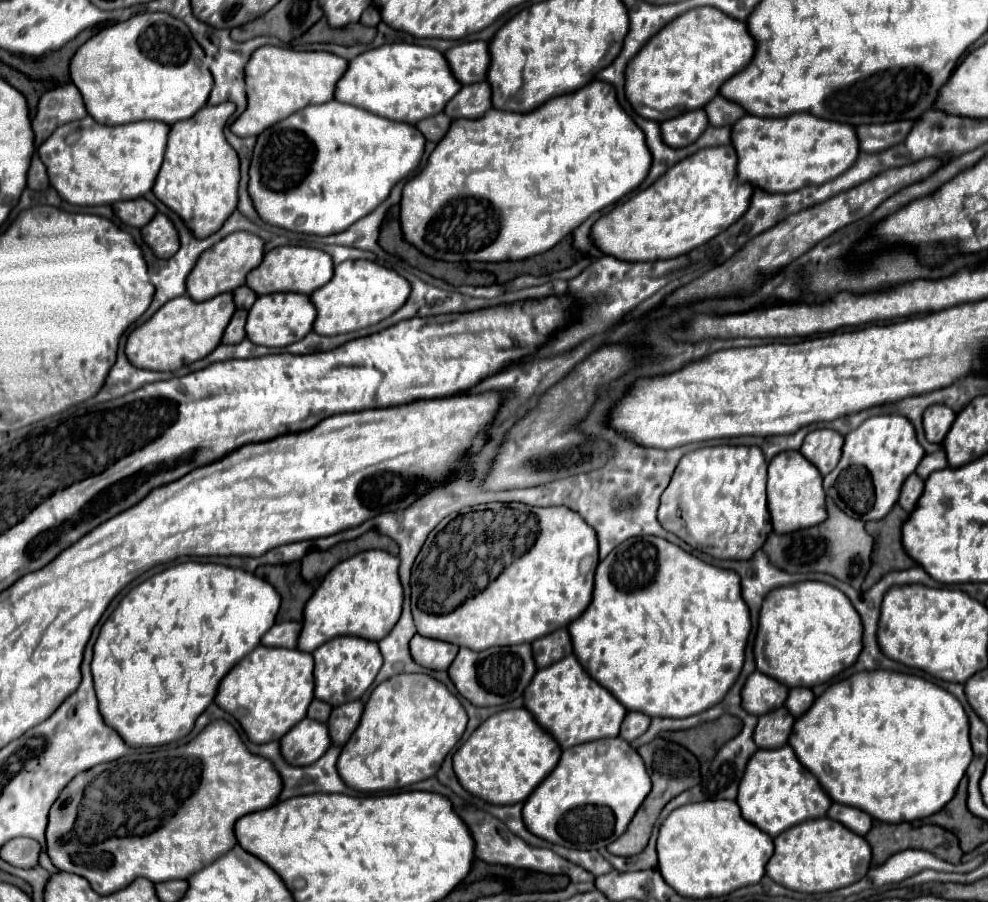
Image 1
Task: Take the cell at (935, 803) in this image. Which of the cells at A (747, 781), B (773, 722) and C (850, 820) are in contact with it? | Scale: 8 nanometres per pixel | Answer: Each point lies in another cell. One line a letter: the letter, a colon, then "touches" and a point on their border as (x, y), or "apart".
A: touches (810, 772)
B: touches (792, 730)
C: touches (856, 807)

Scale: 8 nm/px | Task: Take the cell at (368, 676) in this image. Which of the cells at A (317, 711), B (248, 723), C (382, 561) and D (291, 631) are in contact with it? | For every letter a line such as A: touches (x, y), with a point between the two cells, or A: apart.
A: touches (324, 701)
B: touches (313, 676)
C: touches (345, 635)
D: apart

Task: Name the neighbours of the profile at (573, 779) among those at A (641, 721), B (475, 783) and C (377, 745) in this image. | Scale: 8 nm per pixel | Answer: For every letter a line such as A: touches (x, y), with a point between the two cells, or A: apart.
A: touches (624, 739)
B: touches (545, 777)
C: apart

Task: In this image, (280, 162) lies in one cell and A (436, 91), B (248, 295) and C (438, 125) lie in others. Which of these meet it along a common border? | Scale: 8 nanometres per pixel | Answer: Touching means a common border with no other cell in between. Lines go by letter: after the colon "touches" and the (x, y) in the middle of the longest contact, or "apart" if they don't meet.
A: touches (375, 114)
B: apart
C: touches (421, 133)

